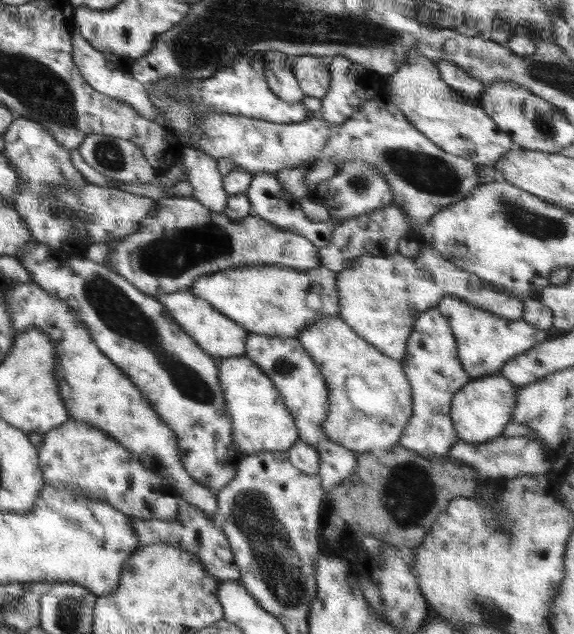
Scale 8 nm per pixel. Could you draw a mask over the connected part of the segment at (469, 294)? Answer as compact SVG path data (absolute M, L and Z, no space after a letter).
M426 245L420 246L418 255L410 258L406 258L398 252L391 255L374 254L355 258L347 270L337 274L336 287L338 287L338 295L340 295L340 300L338 300L340 319L369 345L378 349L382 354L399 361L406 354L406 346L418 315L436 307L444 297L458 297L472 306L512 321L522 319L522 314L524 314L524 303L520 299L512 297L476 274L461 270L444 258L442 254Z

